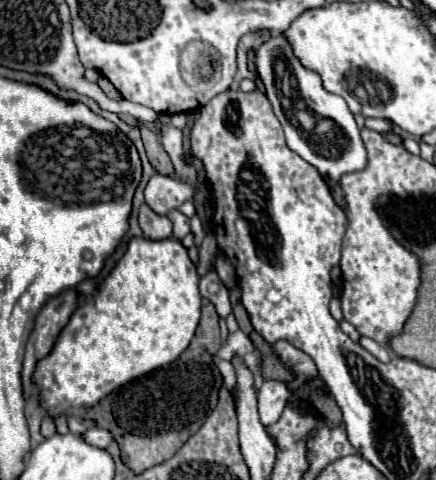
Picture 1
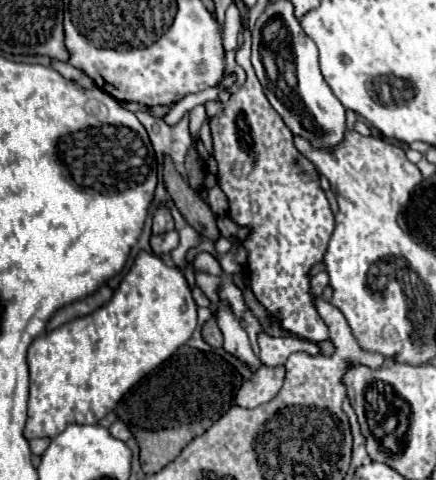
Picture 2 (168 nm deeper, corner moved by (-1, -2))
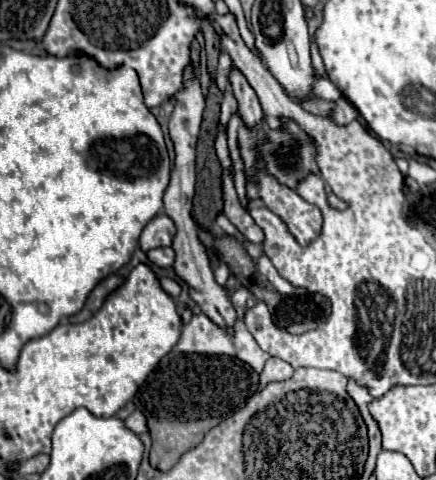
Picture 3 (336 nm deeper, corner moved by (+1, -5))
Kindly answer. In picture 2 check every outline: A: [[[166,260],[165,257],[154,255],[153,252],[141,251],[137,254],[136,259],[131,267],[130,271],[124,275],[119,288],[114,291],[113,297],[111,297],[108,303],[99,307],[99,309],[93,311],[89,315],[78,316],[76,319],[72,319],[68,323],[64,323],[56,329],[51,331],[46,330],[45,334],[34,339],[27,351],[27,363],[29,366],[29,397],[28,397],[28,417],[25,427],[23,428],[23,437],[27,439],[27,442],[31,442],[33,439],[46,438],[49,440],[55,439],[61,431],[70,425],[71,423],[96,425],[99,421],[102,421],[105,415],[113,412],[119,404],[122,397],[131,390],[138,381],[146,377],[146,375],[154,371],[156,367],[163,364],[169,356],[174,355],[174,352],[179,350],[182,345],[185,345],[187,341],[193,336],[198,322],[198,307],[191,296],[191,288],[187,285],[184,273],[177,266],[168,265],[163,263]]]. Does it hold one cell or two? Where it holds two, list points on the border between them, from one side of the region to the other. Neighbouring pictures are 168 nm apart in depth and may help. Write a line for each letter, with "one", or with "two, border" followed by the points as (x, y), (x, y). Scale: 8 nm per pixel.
A: one

